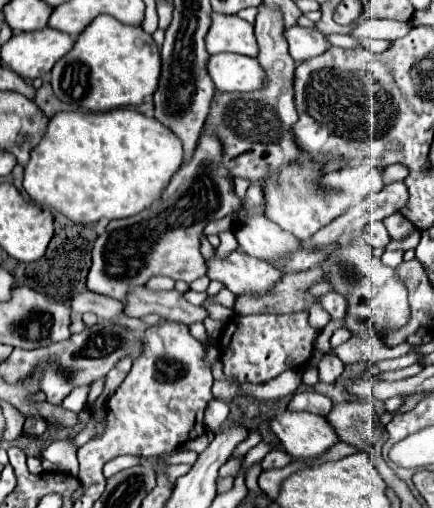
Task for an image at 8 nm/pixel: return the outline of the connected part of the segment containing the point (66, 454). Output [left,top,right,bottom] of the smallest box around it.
[42,438,78,480]

